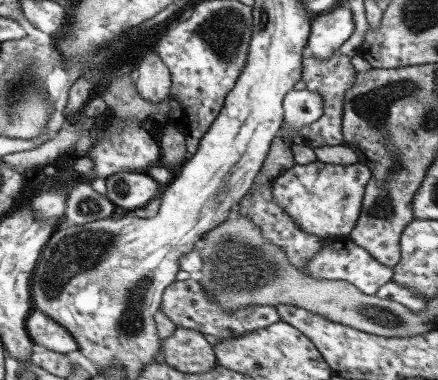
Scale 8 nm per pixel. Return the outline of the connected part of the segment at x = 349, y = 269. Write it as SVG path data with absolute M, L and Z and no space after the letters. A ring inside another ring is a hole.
M349 235L327 237L326 244L307 264L307 272L317 279L348 281L365 295L376 295L383 284L393 280L393 268L380 264L367 250L354 244Z

